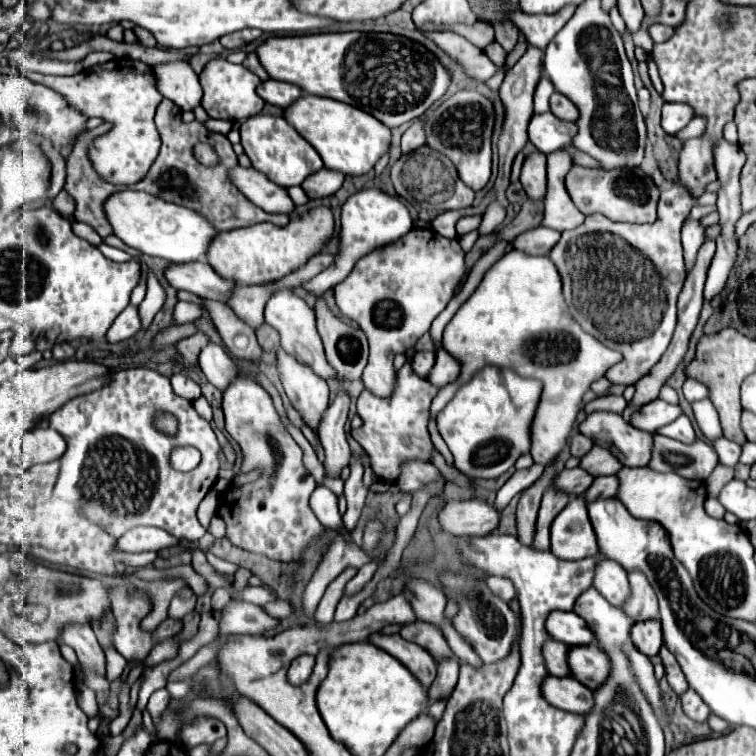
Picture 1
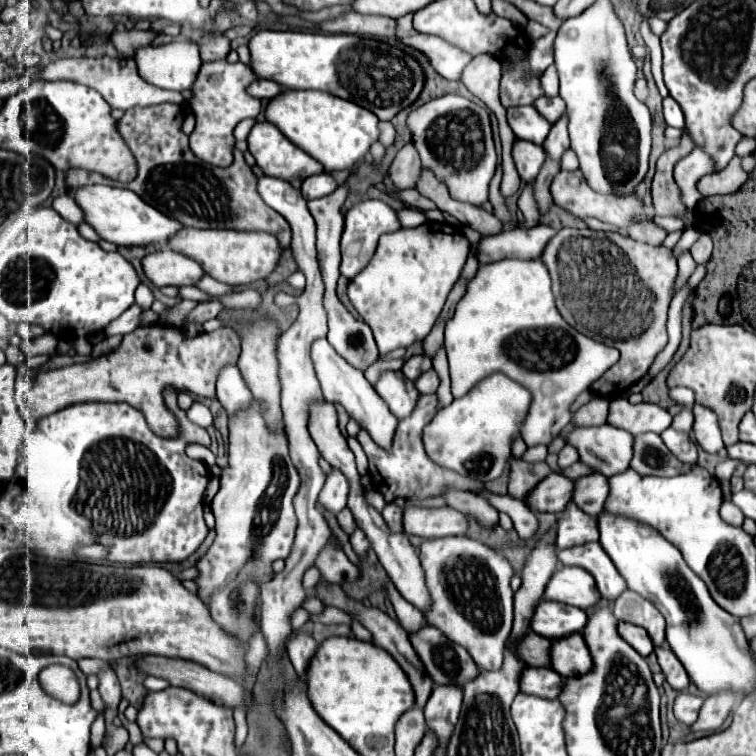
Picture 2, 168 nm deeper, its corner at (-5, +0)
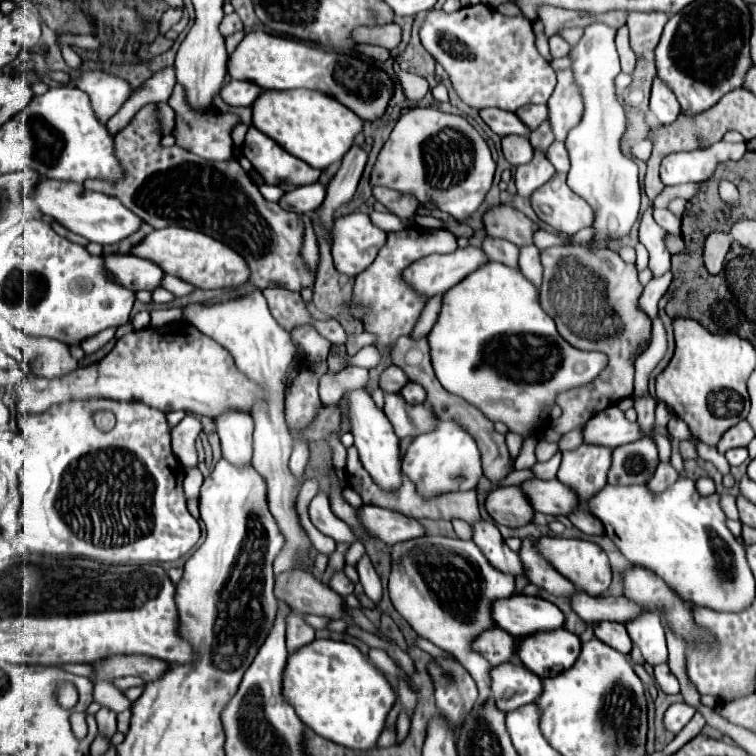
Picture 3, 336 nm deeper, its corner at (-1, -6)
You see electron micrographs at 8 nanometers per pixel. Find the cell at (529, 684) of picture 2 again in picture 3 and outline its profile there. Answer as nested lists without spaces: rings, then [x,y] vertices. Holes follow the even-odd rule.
[[[497,665],[493,669],[493,697],[505,713],[509,709],[517,709],[525,703],[535,703],[543,693],[541,677],[529,671],[523,665]]]

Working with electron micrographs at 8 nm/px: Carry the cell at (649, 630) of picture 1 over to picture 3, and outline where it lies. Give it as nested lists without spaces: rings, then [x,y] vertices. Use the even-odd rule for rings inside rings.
[[[601,621],[595,625],[595,637],[601,637],[609,647],[629,655],[633,649],[633,641],[625,629],[625,625],[615,623],[615,621]]]

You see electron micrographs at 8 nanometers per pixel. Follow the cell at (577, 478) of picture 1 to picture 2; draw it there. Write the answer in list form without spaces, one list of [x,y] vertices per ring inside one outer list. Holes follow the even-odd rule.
[[[559,473],[547,475],[545,481],[537,483],[537,487],[525,499],[527,507],[539,513],[561,513],[565,505],[571,501],[573,479],[567,479]]]

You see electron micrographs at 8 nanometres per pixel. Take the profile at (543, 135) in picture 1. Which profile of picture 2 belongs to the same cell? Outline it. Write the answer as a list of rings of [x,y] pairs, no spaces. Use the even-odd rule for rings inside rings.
[[[533,105],[509,107],[507,109],[507,121],[519,139],[533,141],[537,145],[541,145],[545,141],[545,137],[549,135],[549,129],[551,129],[551,123],[545,121]]]

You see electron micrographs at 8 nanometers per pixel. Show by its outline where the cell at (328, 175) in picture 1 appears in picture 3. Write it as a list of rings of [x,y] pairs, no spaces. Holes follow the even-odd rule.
[[[321,183],[301,185],[293,191],[285,193],[285,201],[281,201],[281,207],[293,213],[311,213],[315,211],[325,199],[325,187]]]

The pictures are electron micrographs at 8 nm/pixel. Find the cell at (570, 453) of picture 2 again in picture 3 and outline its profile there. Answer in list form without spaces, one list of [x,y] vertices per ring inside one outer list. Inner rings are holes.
[[[557,451],[549,461],[535,463],[531,469],[533,469],[537,479],[555,479],[557,471],[559,471],[559,465],[561,465],[561,453]]]

